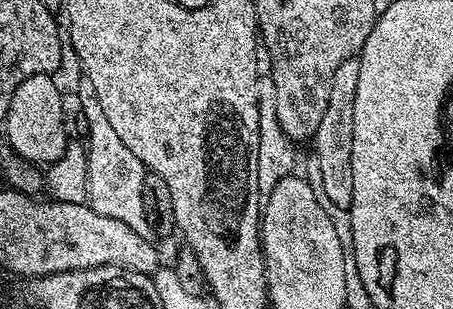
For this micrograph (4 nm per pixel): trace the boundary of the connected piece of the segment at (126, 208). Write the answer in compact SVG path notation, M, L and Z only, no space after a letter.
M84 87L79 94L79 106L83 109L83 118L87 121L87 202L101 216L109 216L113 220L121 220L121 224L127 224L137 236L151 238L149 220L145 220L145 208L141 204L141 184L145 167L125 143L117 136L117 131L111 127L101 109L97 104L97 92L91 87Z

